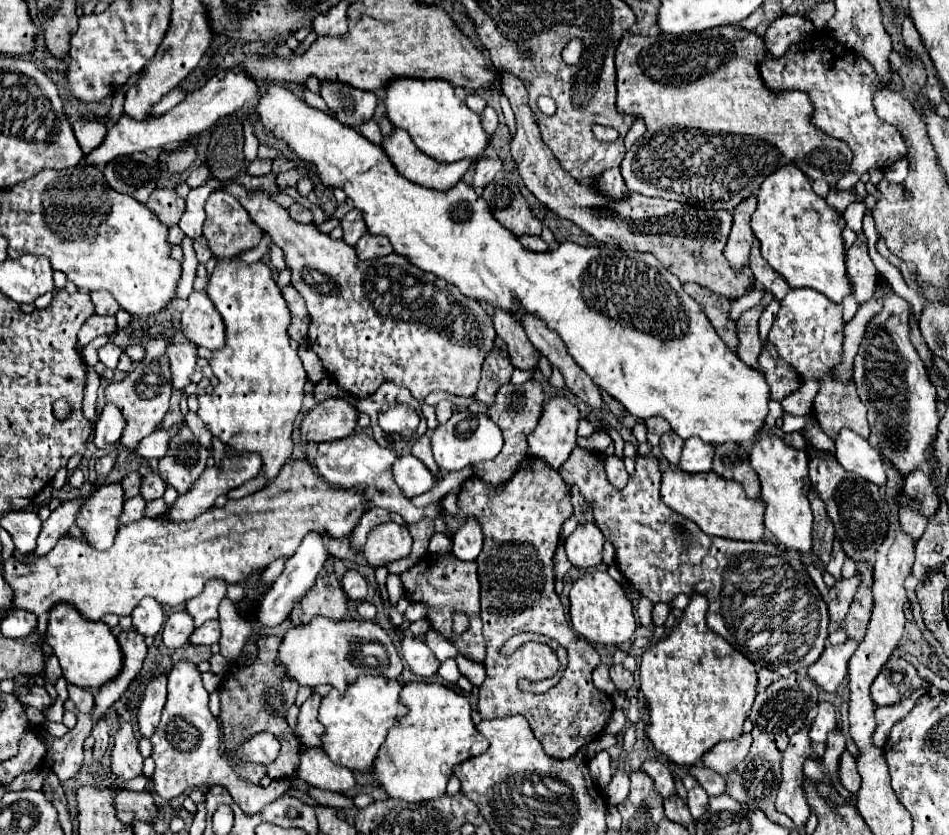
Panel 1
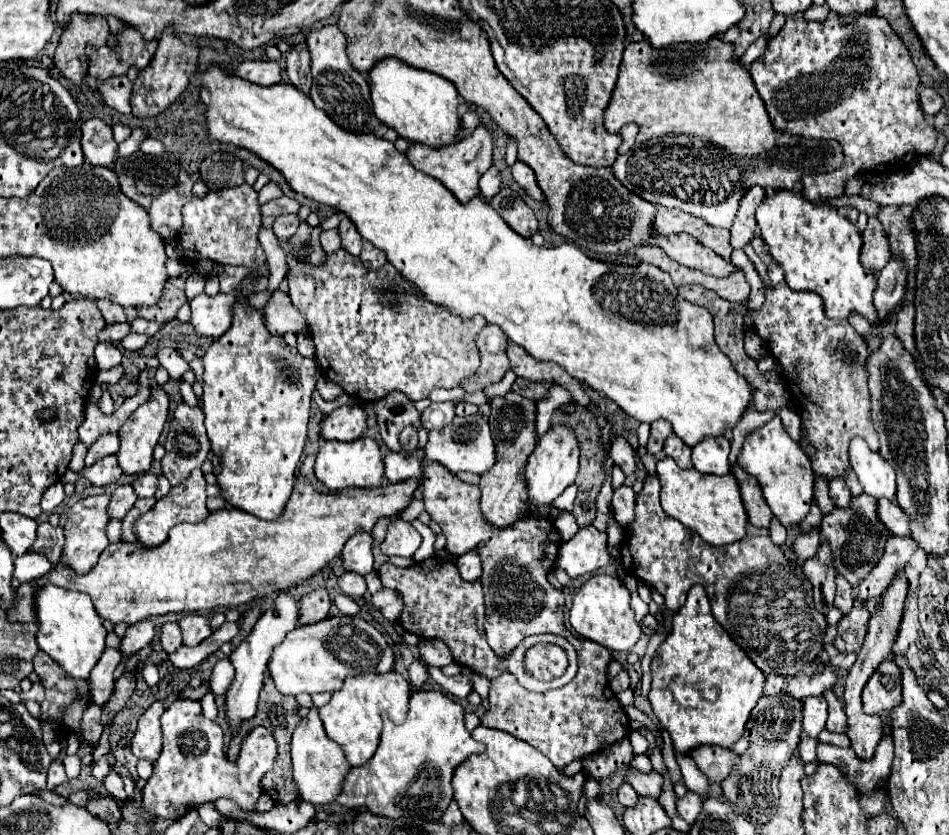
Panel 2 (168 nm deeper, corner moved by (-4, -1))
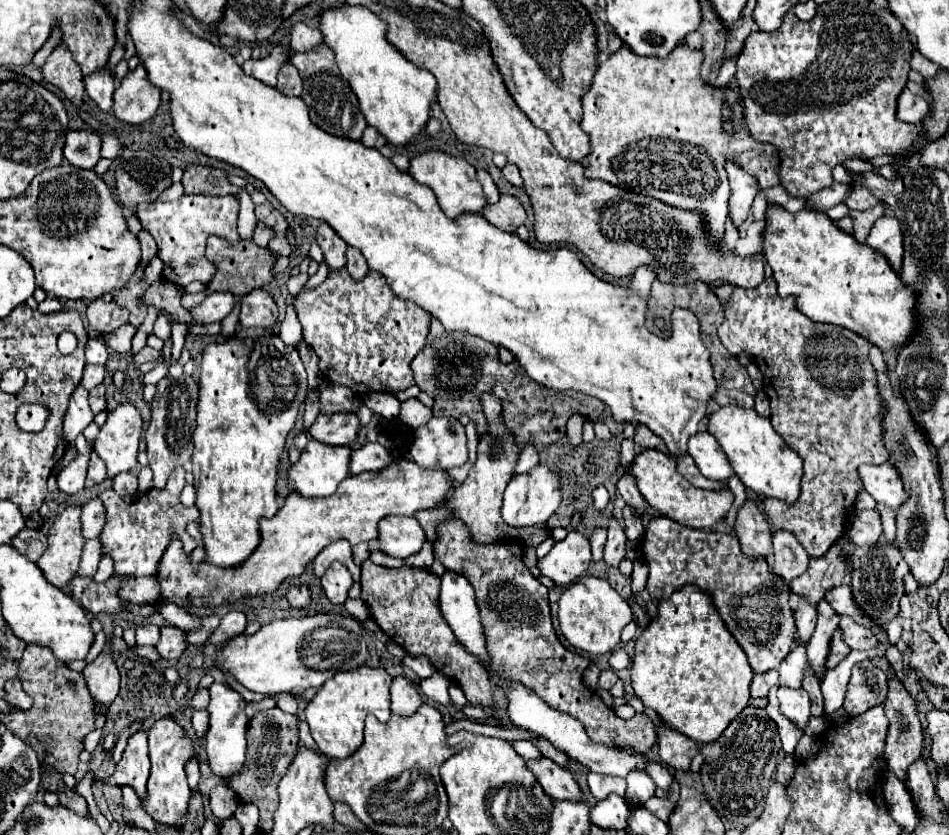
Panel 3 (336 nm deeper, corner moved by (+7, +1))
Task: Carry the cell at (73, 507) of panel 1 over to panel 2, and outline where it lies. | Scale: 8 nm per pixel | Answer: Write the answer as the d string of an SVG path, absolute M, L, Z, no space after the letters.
M39 552L23 554L23 556L15 558L15 572L13 572L11 588L17 590L19 584L37 580L37 578L41 578L41 574L47 574L49 570L51 570L51 562L43 554L39 554Z

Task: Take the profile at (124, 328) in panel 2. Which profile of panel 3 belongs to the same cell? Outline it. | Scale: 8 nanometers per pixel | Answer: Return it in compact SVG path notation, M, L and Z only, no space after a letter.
M124 324L120 326L120 330L114 330L110 334L104 334L102 338L106 340L106 344L114 350L114 352L128 352L130 350L130 342L132 342L132 336L136 334L136 328L132 324Z

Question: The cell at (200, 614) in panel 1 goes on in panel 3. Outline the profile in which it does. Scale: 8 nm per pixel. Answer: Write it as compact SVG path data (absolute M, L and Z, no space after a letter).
M162 626L160 632L162 632L162 636L160 636L160 642L156 644L156 650L160 652L160 656L166 660L180 658L182 652L188 648L186 630L182 630L178 626Z

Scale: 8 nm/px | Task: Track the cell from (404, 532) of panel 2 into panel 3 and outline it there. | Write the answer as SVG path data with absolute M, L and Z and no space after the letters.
M386 516L378 522L378 544L388 556L408 558L422 548L424 540L424 530L412 516Z

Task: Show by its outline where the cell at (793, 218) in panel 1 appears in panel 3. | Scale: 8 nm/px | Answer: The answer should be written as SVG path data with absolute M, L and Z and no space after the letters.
M768 204L764 214L764 234L762 234L762 250L766 262L774 272L774 280L778 284L780 296L796 296L796 306L814 322L838 324L854 330L862 338L876 344L882 352L892 348L900 348L908 342L916 326L916 294L912 288L904 286L898 274L888 266L886 258L872 250L866 244L854 240L852 234L840 230L826 212L818 210L800 210L790 214L782 206Z

